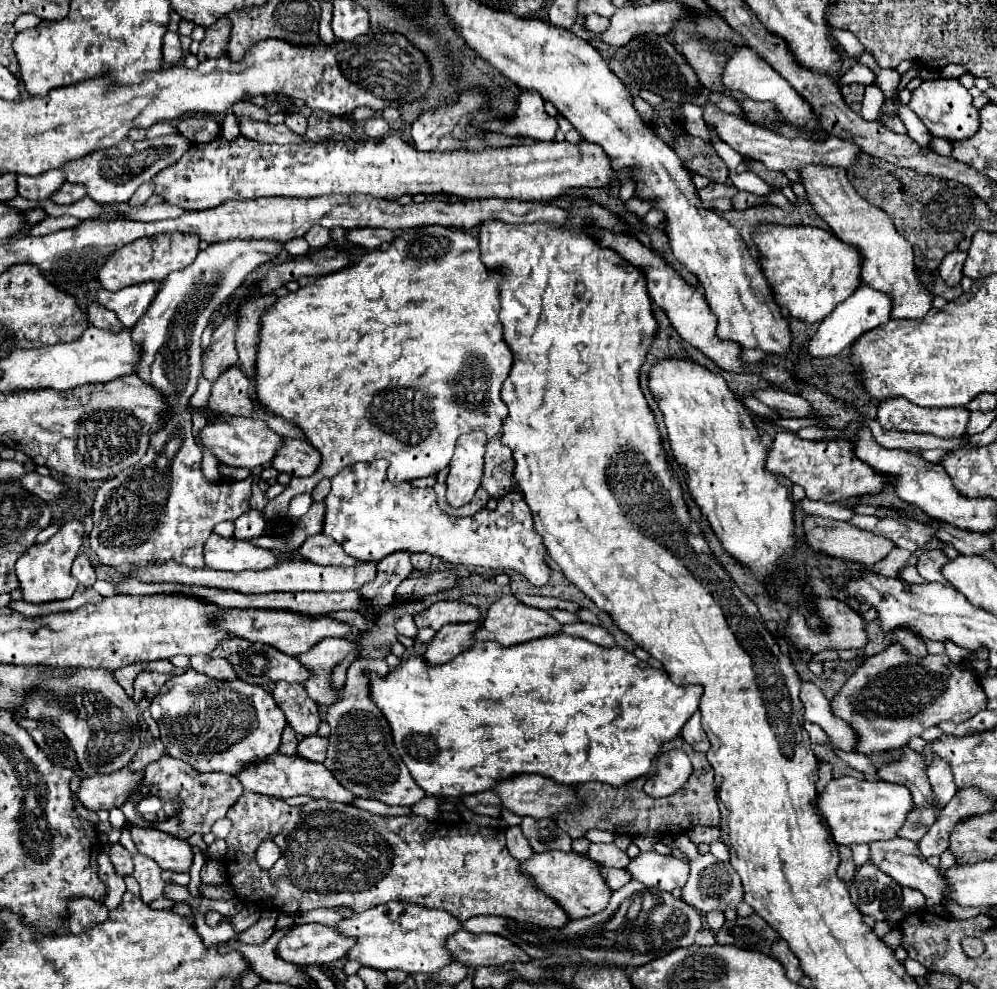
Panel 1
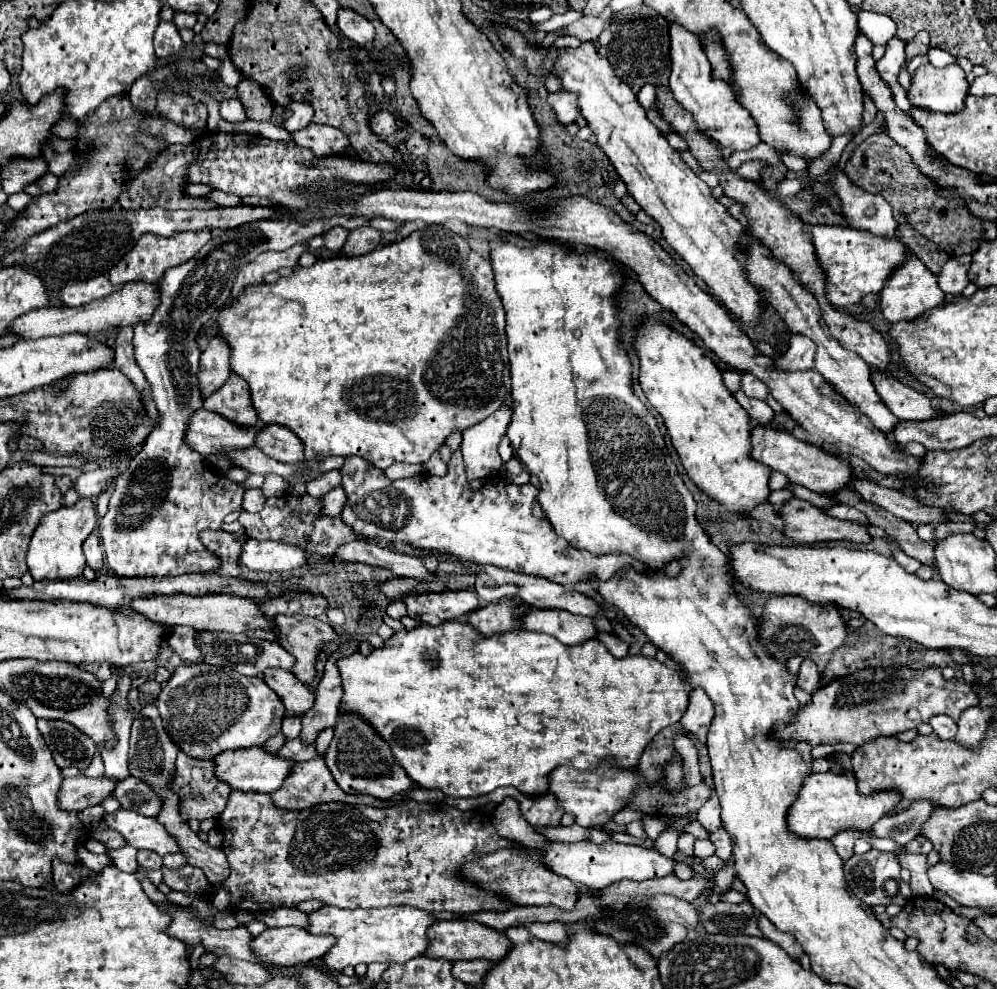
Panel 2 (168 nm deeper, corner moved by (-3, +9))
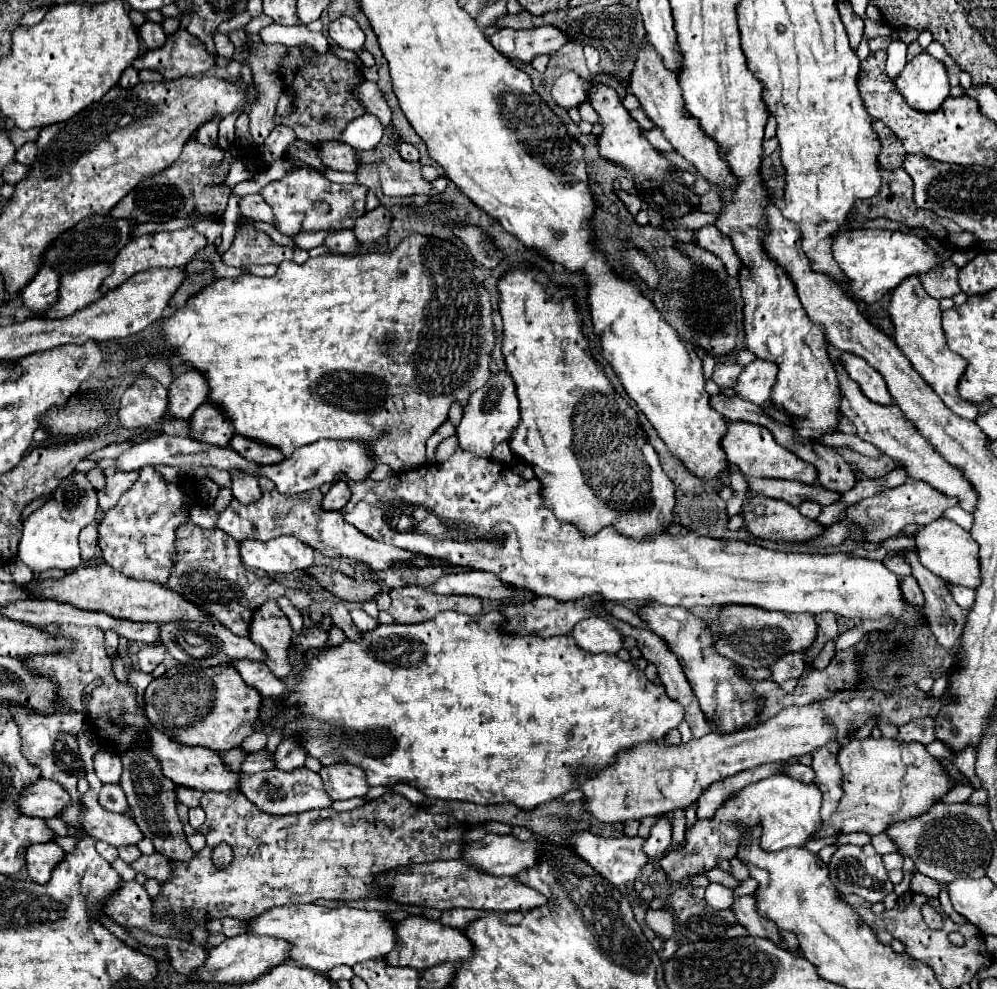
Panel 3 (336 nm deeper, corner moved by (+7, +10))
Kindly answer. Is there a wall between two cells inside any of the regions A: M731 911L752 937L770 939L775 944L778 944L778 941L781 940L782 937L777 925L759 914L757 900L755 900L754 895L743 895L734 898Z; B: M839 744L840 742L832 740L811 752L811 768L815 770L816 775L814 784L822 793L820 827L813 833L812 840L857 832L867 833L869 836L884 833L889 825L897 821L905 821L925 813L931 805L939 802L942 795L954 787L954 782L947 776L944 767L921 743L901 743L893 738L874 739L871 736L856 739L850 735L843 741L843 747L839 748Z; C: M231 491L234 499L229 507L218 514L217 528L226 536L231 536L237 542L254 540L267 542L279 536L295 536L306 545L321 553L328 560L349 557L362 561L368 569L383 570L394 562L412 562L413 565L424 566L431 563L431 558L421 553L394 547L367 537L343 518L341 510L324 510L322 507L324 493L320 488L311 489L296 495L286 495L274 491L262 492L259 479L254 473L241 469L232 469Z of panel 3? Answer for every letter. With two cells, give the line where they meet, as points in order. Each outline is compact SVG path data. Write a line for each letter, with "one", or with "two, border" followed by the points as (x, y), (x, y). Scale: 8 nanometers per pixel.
A: one
B: two, border (839, 748), (836, 763), (841, 773), (842, 794), (835, 810), (827, 820), (821, 821)
C: two, border (262, 492), (252, 503), (245, 504), (236, 497), (234, 498)

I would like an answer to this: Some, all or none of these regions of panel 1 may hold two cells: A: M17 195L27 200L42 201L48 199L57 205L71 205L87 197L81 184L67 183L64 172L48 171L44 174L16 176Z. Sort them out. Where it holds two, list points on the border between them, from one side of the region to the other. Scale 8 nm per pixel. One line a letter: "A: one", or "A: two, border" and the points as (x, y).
A: two, border (65, 182), (50, 197), (51, 199)

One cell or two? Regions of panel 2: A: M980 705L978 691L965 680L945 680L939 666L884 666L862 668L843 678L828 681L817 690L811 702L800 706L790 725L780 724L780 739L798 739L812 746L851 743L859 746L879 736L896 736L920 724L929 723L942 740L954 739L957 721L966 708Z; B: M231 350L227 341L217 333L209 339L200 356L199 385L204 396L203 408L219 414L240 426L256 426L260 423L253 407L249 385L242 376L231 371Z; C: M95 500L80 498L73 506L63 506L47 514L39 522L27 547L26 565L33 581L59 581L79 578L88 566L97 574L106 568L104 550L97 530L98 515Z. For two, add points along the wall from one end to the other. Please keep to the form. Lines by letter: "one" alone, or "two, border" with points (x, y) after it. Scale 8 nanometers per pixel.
A: two, border (956, 721), (949, 715), (938, 713), (929, 722)
B: two, border (232, 373), (213, 393), (204, 398)
C: two, border (95, 531), (81, 544), (86, 565)

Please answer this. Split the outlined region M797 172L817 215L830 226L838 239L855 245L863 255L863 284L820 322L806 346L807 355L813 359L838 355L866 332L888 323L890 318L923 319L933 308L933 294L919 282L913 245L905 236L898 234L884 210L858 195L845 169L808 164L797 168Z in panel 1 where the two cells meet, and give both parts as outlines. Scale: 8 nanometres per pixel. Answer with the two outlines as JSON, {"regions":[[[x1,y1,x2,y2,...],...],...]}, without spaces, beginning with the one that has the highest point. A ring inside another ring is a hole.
{"regions":[[[808,164,797,168,797,172,800,173,808,201,817,215,830,226,831,232,838,239,855,245,863,255,863,284,889,295,892,300,891,318,923,319,933,308,933,294,919,282,913,245,905,236,898,234,884,210,858,195,845,169]],[[862,284,848,299,839,303,832,313,820,322,816,333,806,346,807,355,814,358,825,358,838,355,845,347,854,344,866,332,888,323,891,318,892,300,881,291,872,290]]]}

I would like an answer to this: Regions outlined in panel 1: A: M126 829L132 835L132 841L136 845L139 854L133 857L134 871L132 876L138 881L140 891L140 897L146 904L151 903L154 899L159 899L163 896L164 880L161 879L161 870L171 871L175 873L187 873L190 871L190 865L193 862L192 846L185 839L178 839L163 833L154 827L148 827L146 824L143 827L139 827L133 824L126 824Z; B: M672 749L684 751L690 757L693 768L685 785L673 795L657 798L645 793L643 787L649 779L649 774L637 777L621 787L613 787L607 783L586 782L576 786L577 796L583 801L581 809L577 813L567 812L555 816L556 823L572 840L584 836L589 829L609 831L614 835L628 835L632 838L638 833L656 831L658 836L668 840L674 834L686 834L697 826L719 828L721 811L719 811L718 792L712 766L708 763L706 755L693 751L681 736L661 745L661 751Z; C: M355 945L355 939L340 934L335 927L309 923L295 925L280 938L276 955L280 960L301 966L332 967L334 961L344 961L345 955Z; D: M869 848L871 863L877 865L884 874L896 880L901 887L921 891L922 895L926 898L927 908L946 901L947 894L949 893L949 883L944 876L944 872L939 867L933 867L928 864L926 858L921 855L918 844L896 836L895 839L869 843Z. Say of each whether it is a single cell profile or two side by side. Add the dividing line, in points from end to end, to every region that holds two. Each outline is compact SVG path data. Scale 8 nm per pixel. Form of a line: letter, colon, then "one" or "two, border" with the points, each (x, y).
A: two, border (139, 854), (149, 857), (160, 870)
B: one
C: one
D: one

